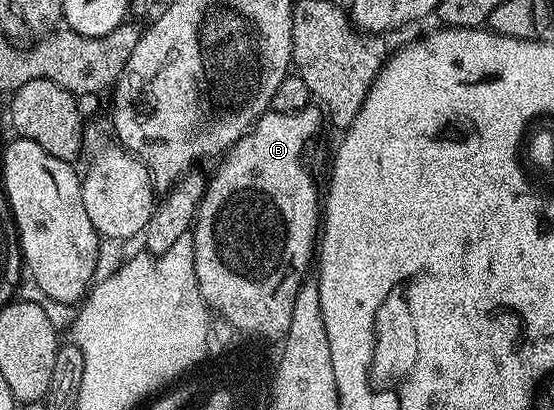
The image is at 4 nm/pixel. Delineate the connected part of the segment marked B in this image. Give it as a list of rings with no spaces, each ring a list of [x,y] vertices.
[[[310,105],[304,107],[303,109],[299,109],[293,115],[288,115],[287,113],[279,113],[278,111],[270,110],[268,113],[261,116],[258,119],[257,124],[251,128],[248,133],[235,144],[231,150],[225,154],[225,156],[220,160],[219,166],[221,168],[218,169],[217,172],[214,173],[213,179],[212,175],[211,178],[205,184],[205,195],[201,199],[201,204],[197,206],[197,218],[193,220],[191,234],[193,237],[193,248],[195,249],[195,277],[197,278],[197,284],[199,285],[199,293],[205,298],[205,306],[212,309],[214,312],[217,311],[219,314],[222,315],[223,318],[226,319],[227,322],[230,323],[231,326],[234,327],[237,331],[242,331],[245,335],[250,335],[253,339],[277,339],[280,340],[286,333],[289,331],[289,326],[291,325],[291,313],[295,313],[295,297],[299,293],[299,289],[301,288],[301,284],[306,282],[307,276],[305,275],[308,273],[310,274],[311,271],[311,264],[314,262],[315,259],[315,244],[318,242],[319,239],[319,220],[322,218],[323,215],[323,203],[322,200],[319,198],[319,191],[317,195],[317,183],[313,180],[313,175],[311,172],[305,168],[305,146],[308,145],[309,142],[312,141],[313,138],[316,137],[317,134],[321,131],[321,117],[323,121],[323,111],[320,106],[317,105]]]

